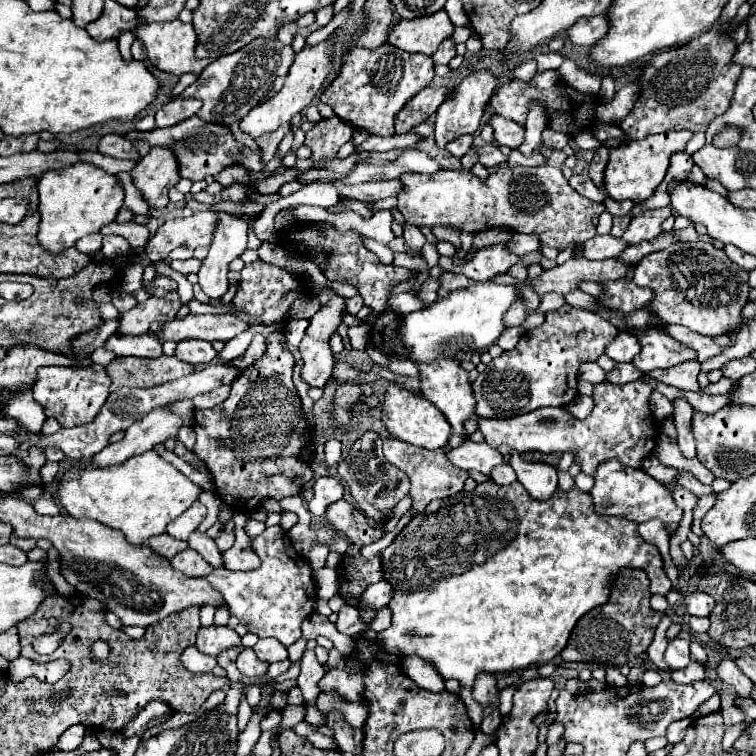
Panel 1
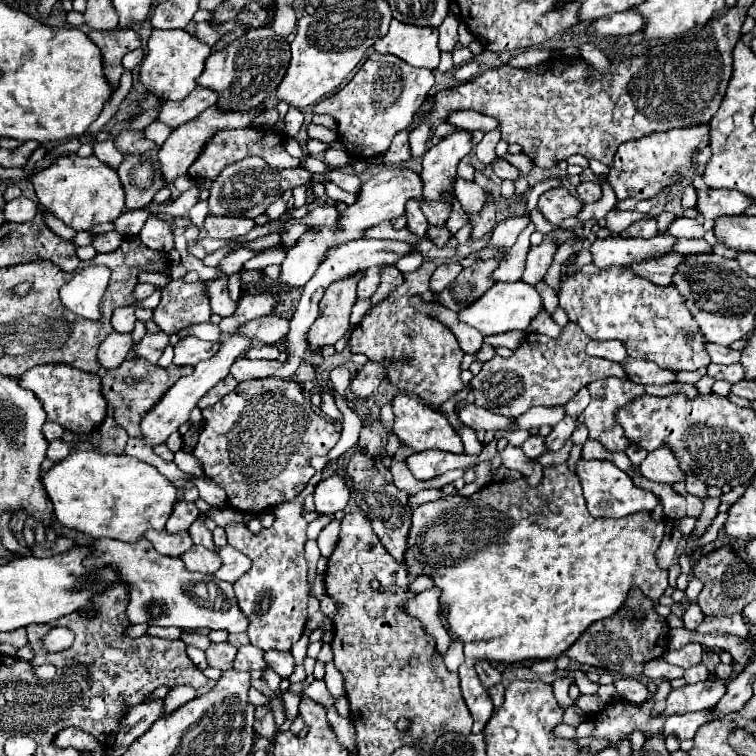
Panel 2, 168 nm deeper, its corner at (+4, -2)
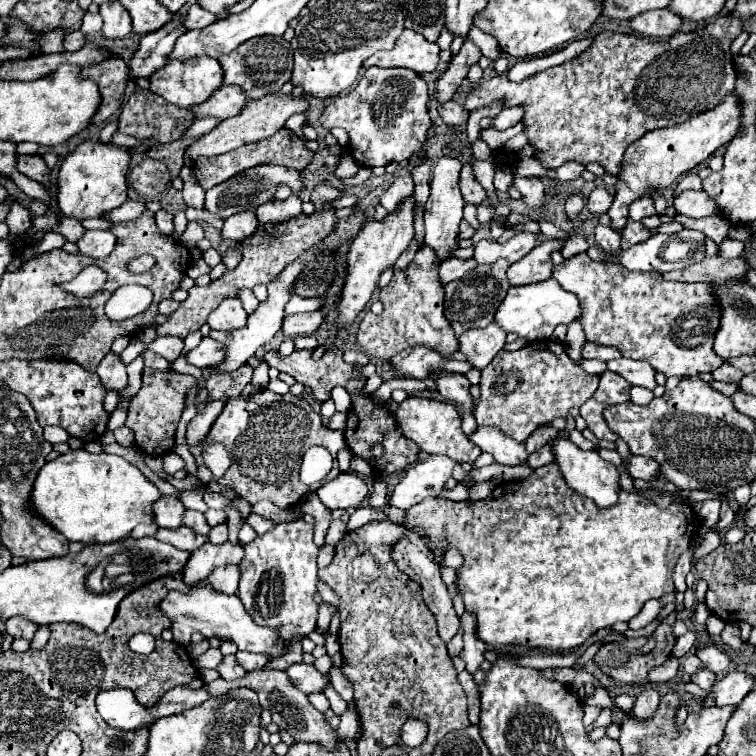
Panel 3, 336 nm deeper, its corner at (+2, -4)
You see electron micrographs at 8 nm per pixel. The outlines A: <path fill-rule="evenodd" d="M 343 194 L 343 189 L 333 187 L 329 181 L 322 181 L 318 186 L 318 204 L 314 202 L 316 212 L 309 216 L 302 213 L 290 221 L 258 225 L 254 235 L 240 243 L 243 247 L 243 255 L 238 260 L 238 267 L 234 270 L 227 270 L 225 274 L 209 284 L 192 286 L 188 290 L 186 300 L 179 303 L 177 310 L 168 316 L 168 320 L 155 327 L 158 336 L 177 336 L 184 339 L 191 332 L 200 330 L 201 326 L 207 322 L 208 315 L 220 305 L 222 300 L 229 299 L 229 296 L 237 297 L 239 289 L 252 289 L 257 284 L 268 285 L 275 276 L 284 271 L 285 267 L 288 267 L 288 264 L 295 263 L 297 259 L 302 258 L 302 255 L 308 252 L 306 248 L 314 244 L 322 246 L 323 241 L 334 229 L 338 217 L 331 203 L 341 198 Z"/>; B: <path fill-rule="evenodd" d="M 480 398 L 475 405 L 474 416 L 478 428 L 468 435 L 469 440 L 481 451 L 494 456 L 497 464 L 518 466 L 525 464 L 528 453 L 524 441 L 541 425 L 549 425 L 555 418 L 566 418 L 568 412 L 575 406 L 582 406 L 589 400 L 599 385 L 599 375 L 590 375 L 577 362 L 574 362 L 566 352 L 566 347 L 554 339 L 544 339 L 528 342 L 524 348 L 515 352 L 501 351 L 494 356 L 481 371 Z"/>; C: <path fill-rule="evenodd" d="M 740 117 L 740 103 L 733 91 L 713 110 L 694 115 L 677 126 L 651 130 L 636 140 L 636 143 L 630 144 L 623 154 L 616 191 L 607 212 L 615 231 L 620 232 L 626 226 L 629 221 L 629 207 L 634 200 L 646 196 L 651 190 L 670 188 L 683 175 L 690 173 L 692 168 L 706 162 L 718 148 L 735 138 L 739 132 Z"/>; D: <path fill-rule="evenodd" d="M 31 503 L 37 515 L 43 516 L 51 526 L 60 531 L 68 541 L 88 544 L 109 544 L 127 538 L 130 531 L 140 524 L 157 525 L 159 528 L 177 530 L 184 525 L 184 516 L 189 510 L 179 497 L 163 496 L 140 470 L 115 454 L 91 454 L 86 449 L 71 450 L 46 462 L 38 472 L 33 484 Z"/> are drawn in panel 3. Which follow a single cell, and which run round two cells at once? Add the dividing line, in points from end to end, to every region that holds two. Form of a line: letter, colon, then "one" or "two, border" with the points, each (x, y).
A: one
B: two, border (478, 426), (490, 425), (497, 427), (506, 435), (522, 443)
C: one
D: two, border (162, 496), (152, 505), (152, 515), (155, 524)

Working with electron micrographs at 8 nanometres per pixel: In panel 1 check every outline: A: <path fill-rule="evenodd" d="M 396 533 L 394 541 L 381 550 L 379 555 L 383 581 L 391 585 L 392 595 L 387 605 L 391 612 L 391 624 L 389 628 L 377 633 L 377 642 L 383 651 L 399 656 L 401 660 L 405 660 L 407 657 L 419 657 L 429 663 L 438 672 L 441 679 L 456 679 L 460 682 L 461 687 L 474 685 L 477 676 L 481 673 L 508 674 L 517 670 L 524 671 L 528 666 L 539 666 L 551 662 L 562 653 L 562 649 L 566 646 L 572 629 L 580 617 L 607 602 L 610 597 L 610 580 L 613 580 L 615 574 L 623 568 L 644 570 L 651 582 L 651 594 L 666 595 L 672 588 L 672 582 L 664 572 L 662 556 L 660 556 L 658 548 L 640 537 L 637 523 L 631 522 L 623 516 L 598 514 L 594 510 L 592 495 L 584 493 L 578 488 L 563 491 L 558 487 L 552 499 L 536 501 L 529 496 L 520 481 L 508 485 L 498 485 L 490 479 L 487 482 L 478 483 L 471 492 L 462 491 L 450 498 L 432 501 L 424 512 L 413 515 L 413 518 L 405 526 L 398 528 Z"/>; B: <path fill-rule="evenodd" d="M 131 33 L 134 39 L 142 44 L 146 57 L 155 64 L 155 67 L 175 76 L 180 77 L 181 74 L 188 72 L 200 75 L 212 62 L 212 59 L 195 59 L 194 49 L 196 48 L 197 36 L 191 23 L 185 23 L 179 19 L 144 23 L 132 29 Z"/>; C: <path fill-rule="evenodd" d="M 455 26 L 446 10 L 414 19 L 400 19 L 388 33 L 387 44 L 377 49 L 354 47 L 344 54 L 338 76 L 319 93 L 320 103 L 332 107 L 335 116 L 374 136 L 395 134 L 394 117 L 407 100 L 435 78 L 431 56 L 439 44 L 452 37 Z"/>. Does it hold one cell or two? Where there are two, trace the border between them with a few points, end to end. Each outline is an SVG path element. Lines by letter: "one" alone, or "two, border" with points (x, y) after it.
A: one
B: one
C: two, border (387, 43), (405, 51), (419, 51), (430, 57)

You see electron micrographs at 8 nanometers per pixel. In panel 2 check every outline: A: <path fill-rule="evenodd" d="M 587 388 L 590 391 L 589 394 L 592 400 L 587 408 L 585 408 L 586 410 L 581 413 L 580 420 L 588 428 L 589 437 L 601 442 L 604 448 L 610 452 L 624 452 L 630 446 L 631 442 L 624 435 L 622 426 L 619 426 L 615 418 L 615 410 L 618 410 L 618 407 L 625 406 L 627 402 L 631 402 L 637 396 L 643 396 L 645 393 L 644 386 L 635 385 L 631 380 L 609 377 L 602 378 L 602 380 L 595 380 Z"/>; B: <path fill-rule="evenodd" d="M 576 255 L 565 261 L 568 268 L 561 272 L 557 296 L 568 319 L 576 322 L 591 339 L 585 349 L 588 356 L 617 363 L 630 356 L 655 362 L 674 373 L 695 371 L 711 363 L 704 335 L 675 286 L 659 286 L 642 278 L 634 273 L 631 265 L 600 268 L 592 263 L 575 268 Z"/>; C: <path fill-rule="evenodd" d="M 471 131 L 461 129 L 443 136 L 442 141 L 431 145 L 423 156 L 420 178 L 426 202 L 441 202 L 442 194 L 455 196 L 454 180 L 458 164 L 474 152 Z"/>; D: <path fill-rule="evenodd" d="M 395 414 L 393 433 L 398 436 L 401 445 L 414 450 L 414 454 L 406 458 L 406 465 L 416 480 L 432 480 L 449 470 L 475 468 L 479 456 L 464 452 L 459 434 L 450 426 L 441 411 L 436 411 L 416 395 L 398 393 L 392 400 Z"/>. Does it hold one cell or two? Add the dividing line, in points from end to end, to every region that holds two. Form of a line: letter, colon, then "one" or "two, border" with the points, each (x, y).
A: one
B: two, border (591, 340), (618, 340), (627, 355)
C: one
D: two, border (414, 453), (430, 448), (438, 448), (453, 453), (464, 453)

